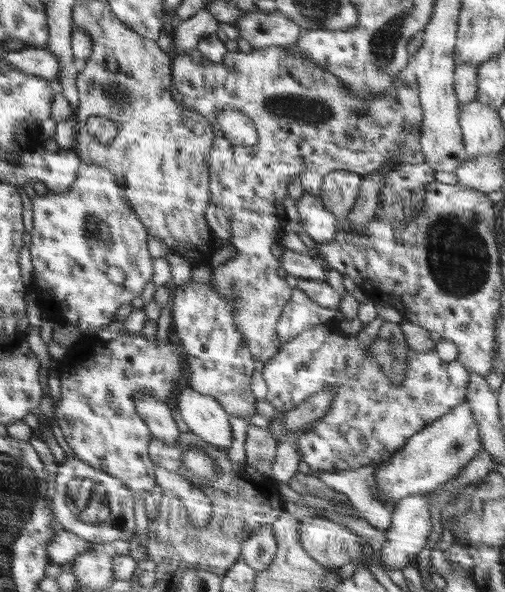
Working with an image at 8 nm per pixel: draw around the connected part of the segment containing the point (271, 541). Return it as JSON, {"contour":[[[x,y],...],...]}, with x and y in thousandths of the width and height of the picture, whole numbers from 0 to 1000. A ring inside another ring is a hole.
{"contour":[[[523,885],[479,917],[477,943],[505,966],[519,966],[539,953],[547,931],[543,885]]]}

